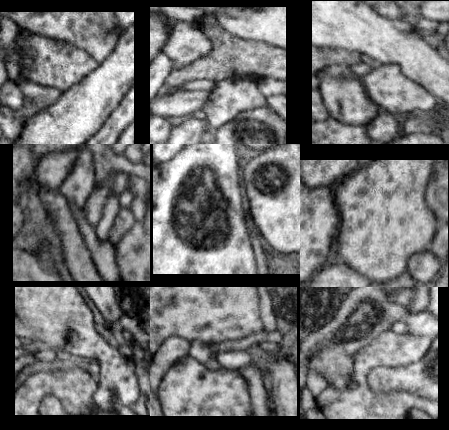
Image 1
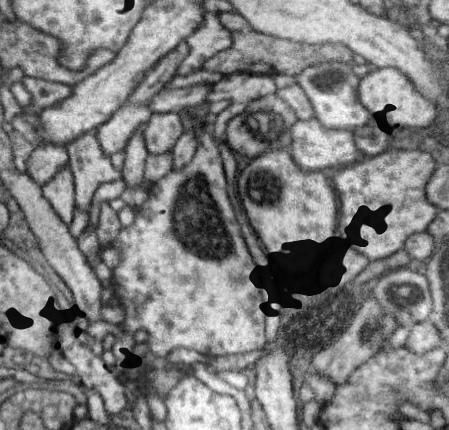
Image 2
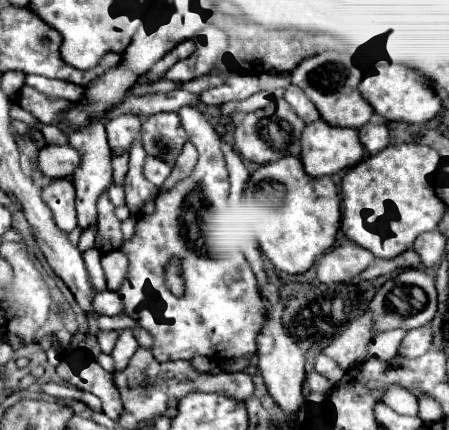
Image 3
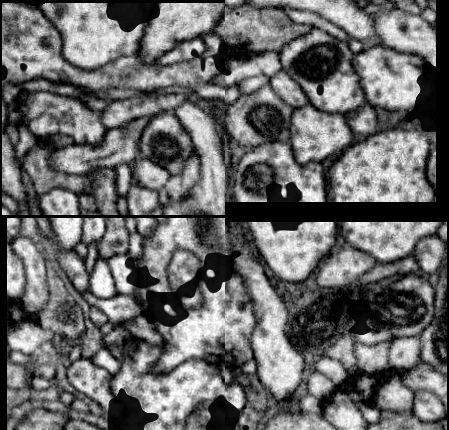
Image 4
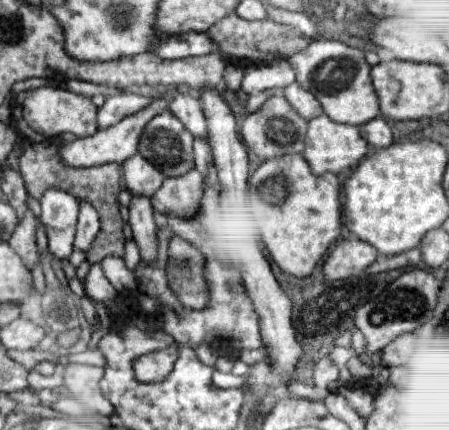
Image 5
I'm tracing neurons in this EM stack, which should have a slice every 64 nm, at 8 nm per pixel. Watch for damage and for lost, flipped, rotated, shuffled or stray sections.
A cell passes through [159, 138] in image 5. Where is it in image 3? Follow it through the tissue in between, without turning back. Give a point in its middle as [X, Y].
[162, 136]

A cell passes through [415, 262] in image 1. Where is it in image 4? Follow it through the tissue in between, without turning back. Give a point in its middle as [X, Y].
[430, 253]

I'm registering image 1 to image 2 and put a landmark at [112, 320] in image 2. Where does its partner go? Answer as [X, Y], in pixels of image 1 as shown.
[125, 313]

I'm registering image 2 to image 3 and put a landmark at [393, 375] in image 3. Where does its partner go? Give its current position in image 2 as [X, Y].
[397, 377]

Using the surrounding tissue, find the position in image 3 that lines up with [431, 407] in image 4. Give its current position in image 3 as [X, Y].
[434, 400]

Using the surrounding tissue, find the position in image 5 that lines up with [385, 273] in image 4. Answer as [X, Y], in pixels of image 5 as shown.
[388, 266]

